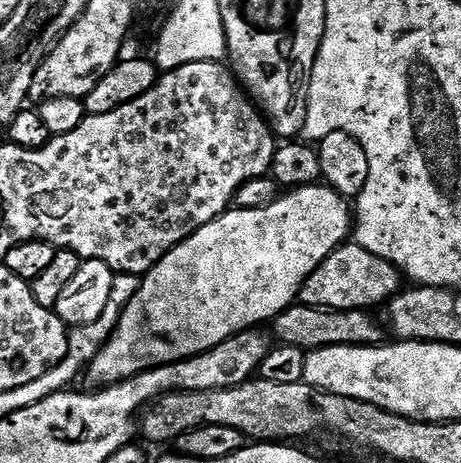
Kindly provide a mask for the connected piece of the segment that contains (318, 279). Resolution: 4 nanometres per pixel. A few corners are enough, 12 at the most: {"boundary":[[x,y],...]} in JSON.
{"boundary":[[345,242],[306,278],[299,303],[376,310],[401,291],[386,258]]}

